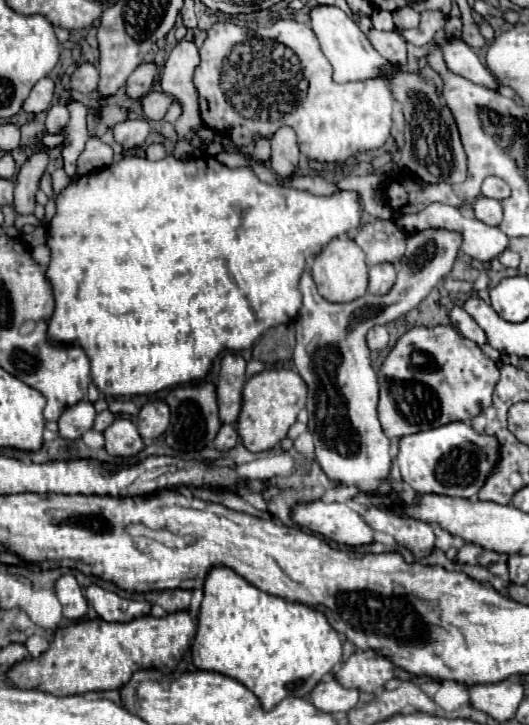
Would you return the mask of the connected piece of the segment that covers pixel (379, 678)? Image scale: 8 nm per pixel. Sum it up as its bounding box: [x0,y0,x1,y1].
[336,651,396,693]

